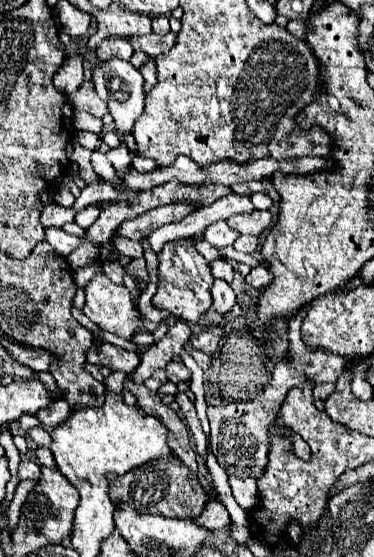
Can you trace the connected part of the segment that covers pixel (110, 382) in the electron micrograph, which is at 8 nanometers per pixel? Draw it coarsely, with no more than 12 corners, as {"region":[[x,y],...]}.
{"region":[[113,371],[105,378],[108,391],[121,394],[127,374]]}

